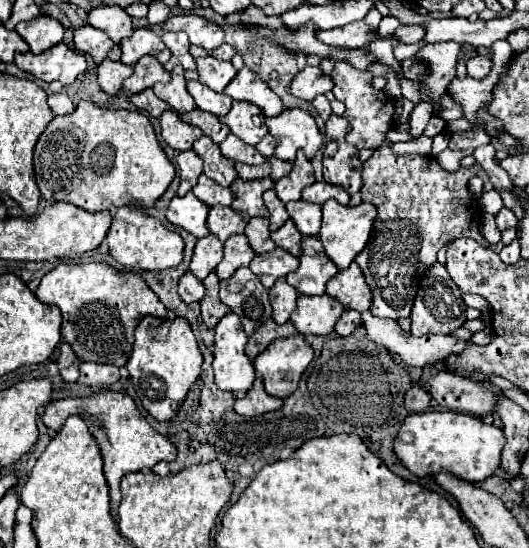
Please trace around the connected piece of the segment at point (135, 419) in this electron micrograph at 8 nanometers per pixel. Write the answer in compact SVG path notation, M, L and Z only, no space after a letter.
M100 390L92 396L86 398L64 398L64 400L52 400L42 414L42 422L52 428L52 430L60 430L62 424L66 422L68 416L78 414L82 416L82 420L88 424L90 432L94 434L100 450L102 450L102 458L104 458L104 474L110 486L110 500L112 500L112 518L114 522L118 522L116 516L116 508L120 502L120 480L124 474L128 472L138 472L144 468L152 468L156 462L166 460L172 462L176 458L176 448L174 444L164 438L162 434L158 434L148 422L146 418L140 414L140 410L136 408L134 400L124 394L124 392L114 392L114 390Z

